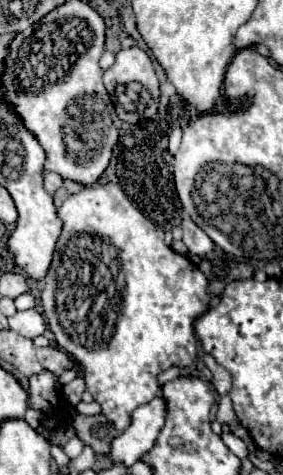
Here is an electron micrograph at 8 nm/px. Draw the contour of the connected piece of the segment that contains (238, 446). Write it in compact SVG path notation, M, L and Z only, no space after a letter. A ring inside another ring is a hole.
M221 434L225 445L239 458L245 459L248 455L248 448L245 442L233 434Z

